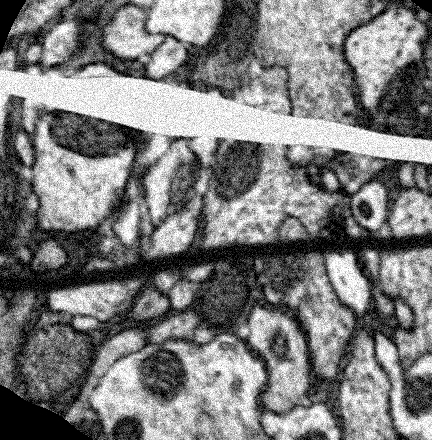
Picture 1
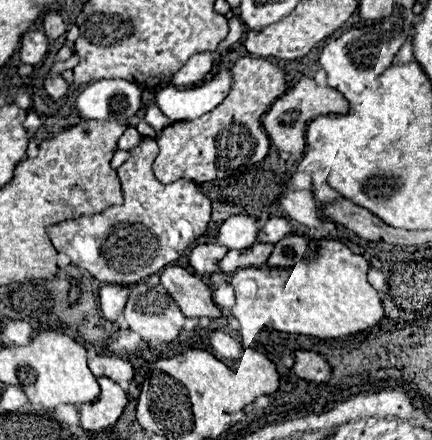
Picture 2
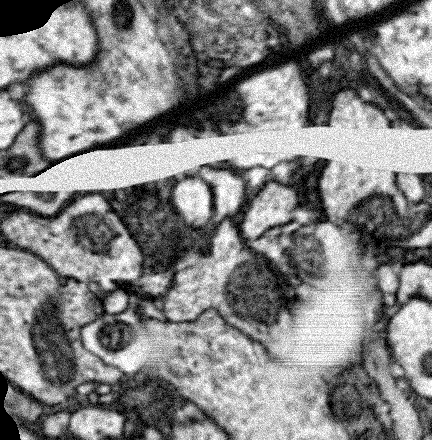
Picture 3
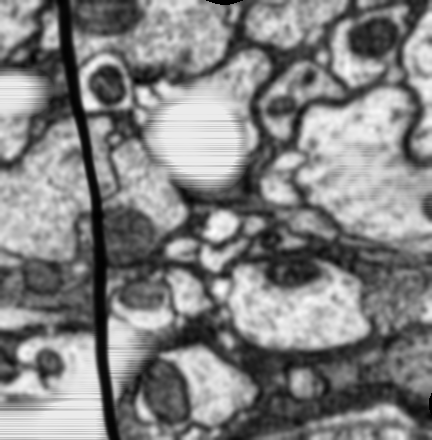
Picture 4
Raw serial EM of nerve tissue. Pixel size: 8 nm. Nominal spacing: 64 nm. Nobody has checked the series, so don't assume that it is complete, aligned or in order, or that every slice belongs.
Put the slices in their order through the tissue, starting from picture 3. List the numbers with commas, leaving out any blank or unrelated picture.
3, 4, 2, 1

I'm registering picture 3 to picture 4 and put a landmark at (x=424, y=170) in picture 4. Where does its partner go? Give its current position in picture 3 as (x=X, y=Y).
(x=97, y=35)

